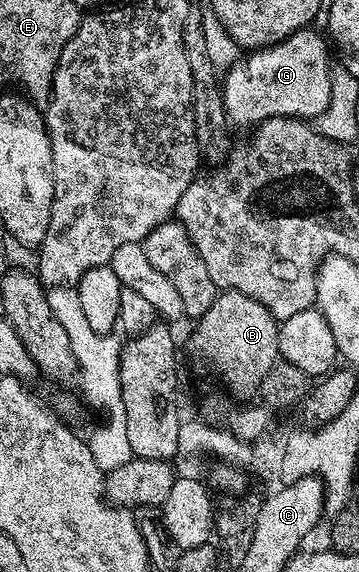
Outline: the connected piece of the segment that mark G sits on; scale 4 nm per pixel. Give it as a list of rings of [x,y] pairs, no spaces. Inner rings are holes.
[[[307,27],[298,29],[275,45],[247,52],[225,70],[221,82],[227,118],[234,123],[257,123],[269,117],[317,119],[330,102],[330,51],[327,38],[322,38],[314,27]]]

